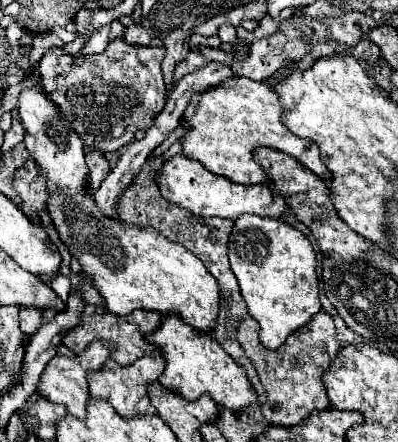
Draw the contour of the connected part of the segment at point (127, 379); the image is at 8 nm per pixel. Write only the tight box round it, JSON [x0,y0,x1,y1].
[88,353,166,419]

